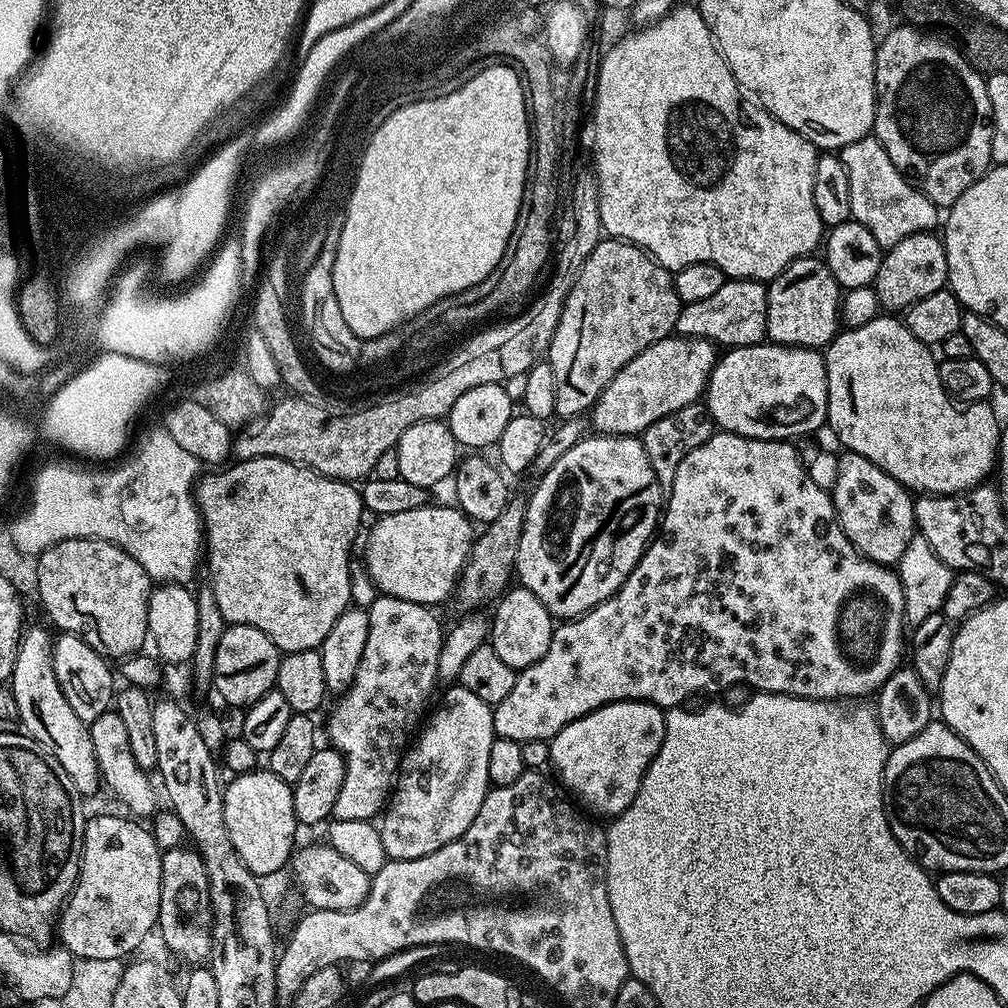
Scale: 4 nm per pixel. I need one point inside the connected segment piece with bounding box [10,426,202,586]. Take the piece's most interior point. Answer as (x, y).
(147, 507)

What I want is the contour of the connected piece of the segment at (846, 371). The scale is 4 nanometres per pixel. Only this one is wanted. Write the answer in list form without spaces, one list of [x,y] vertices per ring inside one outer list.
[[[879,314],[872,321],[866,322],[864,326],[845,327],[837,332],[836,337],[828,344],[828,347],[823,349],[826,378],[828,379],[828,418],[826,424],[829,429],[832,427],[833,434],[845,444],[843,447],[847,451],[874,462],[874,466],[878,466],[890,478],[896,479],[908,492],[925,496],[955,496],[958,492],[969,492],[976,485],[985,483],[991,472],[993,475],[998,464],[1002,425],[1000,425],[999,418],[996,417],[995,410],[991,408],[991,403],[981,402],[967,406],[957,406],[954,403],[952,397],[942,386],[938,360],[937,357],[932,357],[932,352],[933,349],[929,345],[918,342],[918,338],[914,338],[914,334],[910,334],[910,330],[905,326],[903,319],[892,314]]]

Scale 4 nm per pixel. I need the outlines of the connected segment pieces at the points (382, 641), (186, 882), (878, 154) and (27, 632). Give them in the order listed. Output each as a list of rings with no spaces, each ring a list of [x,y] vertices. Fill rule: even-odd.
[[[380,594],[367,609],[370,634],[366,637],[366,650],[362,650],[358,674],[354,674],[354,682],[350,682],[328,716],[328,740],[332,743],[329,745],[343,754],[346,766],[346,778],[342,790],[338,790],[332,816],[346,822],[375,821],[383,813],[396,783],[400,760],[429,711],[432,691],[438,688],[438,650],[442,650],[445,633],[439,618],[432,613],[435,611],[427,604]]]
[[[192,846],[166,848],[162,852],[162,898],[160,899],[160,918],[158,936],[176,956],[181,956],[188,966],[204,966],[212,954],[212,907],[210,906],[210,878],[206,878],[206,866],[199,852]]]
[[[865,138],[850,142],[845,148],[839,149],[838,155],[850,178],[851,219],[866,226],[881,249],[890,249],[912,234],[932,232],[937,227],[936,204],[930,202],[930,198],[926,198],[926,194],[922,194],[907,176],[902,175],[894,162],[890,162],[890,154],[886,154],[879,140]]]
[[[25,627],[20,633],[18,658],[14,662],[10,689],[17,703],[19,727],[33,736],[47,752],[54,754],[58,762],[62,762],[62,770],[70,774],[81,797],[89,798],[102,788],[92,729],[82,722],[82,718],[78,718],[78,714],[74,714],[70,702],[66,702],[66,694],[62,694],[62,686],[58,686],[52,661],[53,639],[53,633],[48,633],[44,628]]]

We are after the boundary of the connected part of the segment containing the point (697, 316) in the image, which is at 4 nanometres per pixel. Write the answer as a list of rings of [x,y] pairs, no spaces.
[[[725,279],[722,287],[703,302],[690,302],[681,307],[674,332],[677,337],[708,340],[725,349],[759,344],[766,336],[767,287],[758,280]]]

